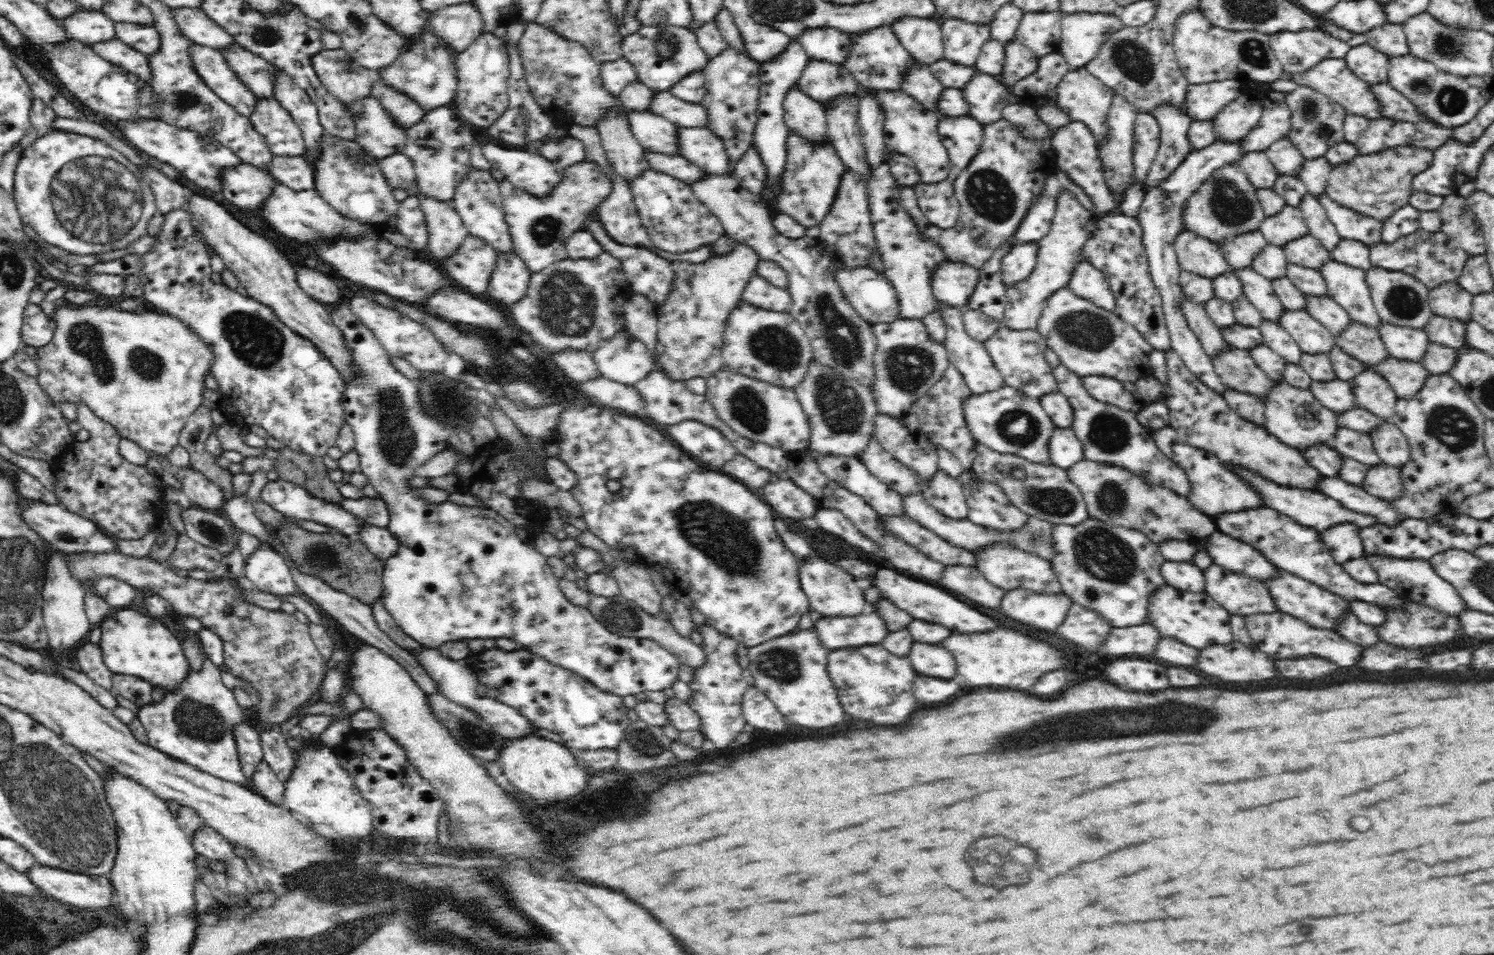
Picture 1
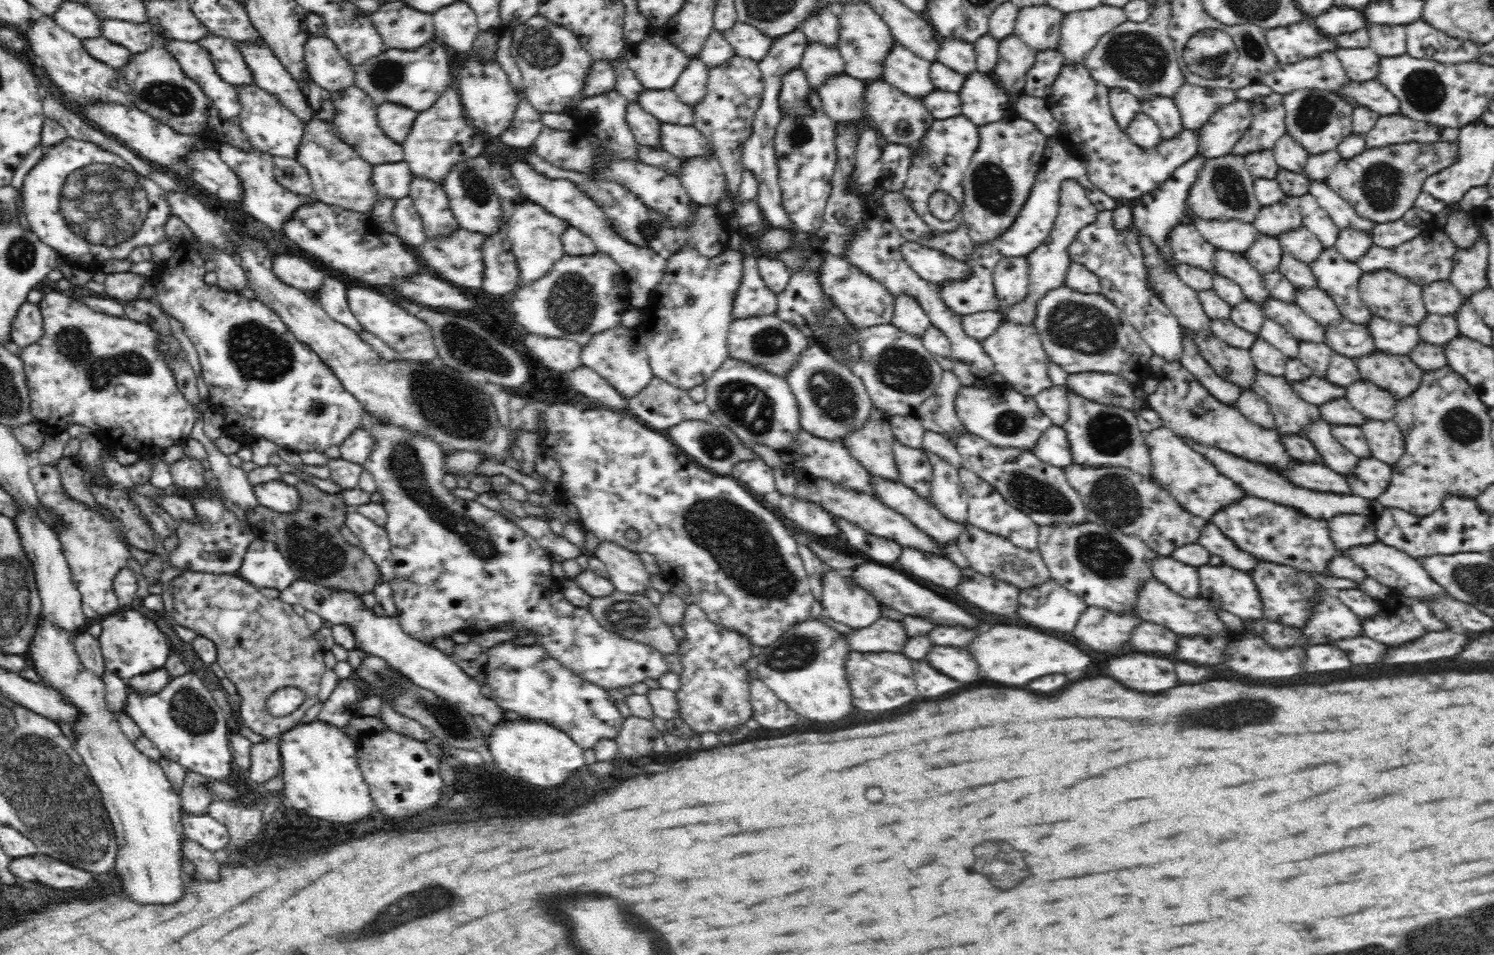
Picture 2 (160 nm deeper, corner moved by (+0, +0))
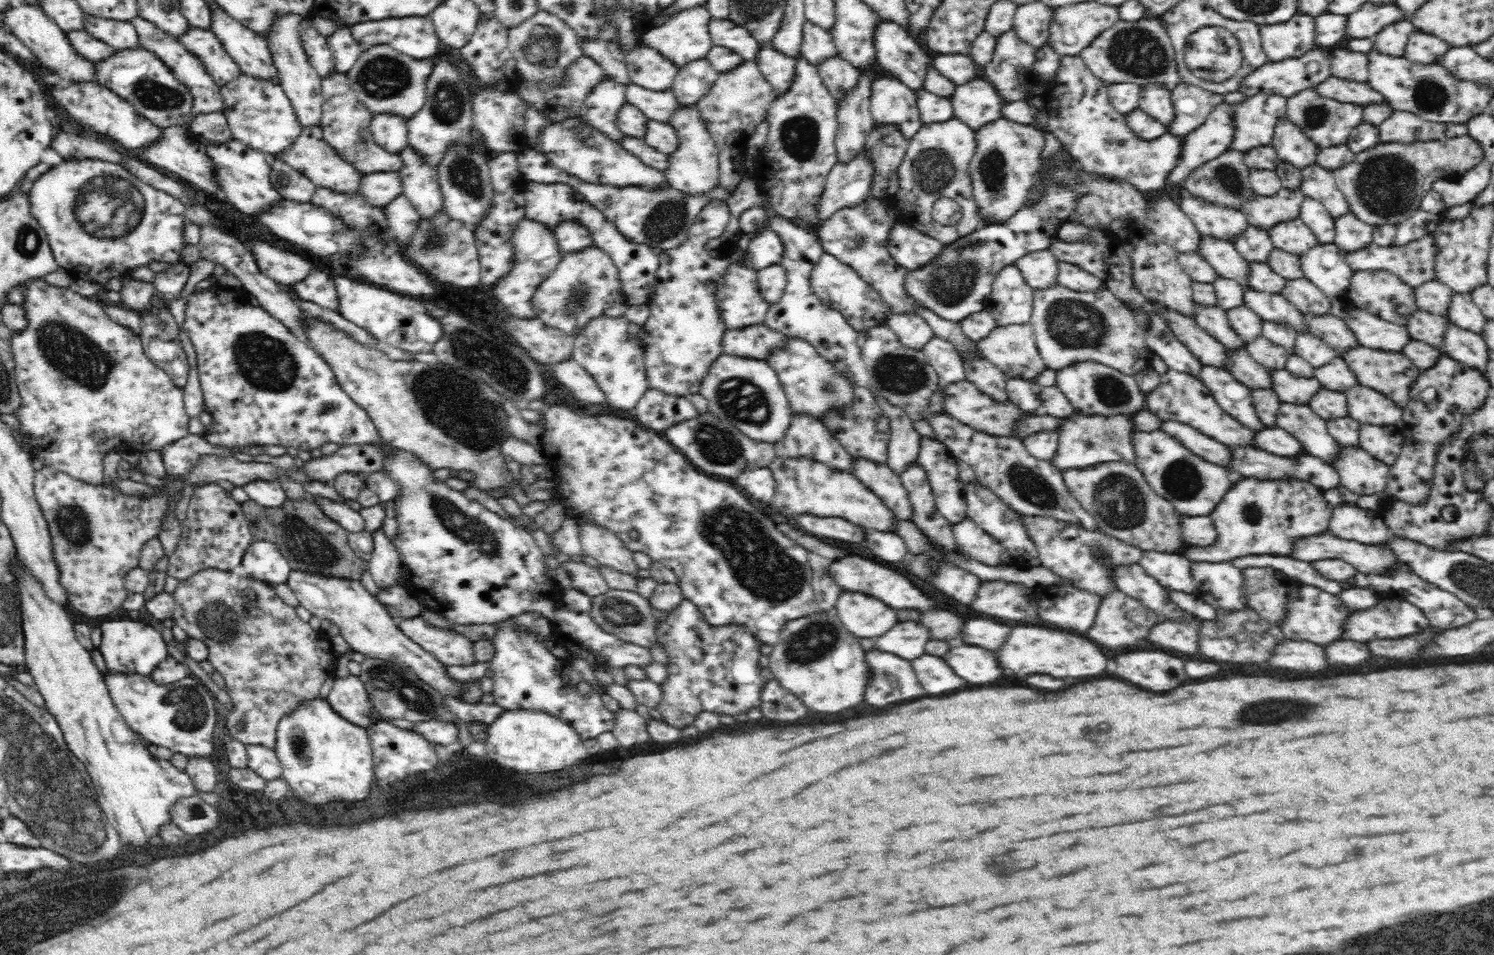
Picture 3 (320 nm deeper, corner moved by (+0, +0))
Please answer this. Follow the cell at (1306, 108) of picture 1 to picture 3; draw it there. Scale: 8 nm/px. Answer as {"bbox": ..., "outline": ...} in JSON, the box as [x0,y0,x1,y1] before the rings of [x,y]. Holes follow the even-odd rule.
{"bbox":[1285,89,1362,151],"outline":[[[1306,89],[1286,97],[1285,118],[1298,127],[1315,148],[1321,151],[1330,146],[1346,144],[1352,129],[1362,122],[1362,108],[1357,104],[1326,98],[1316,89]]]}

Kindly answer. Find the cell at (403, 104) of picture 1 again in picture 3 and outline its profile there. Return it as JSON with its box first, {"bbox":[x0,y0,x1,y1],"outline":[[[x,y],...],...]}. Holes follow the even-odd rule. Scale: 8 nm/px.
{"bbox":[370,113,408,153],"outline":[[[394,113],[375,114],[370,126],[374,140],[383,149],[400,153],[408,147],[407,118]]]}

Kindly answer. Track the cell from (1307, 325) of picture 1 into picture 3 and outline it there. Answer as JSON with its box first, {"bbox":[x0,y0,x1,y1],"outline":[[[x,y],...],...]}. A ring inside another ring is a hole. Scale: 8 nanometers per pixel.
{"bbox":[1244,288,1308,333],"outline":[[[1246,288],[1244,303],[1265,321],[1288,325],[1298,333],[1308,333],[1304,313],[1296,309],[1282,294]]]}

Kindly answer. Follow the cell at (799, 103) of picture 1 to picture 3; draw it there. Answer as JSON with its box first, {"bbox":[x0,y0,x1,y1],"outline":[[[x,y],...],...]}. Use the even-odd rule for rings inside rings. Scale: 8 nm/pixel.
{"bbox":[755,44,797,97],"outline":[[[765,44],[755,62],[761,67],[764,78],[771,84],[777,97],[789,92],[797,74],[795,58],[783,57]]]}

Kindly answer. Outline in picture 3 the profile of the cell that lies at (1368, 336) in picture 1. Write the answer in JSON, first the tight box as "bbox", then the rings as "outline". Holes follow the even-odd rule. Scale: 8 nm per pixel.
{"bbox":[1304,314,1358,354],"outline":[[[1304,314],[1308,332],[1321,338],[1328,346],[1332,346],[1336,352],[1344,354],[1352,348],[1358,347],[1356,333],[1348,327],[1345,319],[1336,315],[1326,314],[1326,316],[1314,316]]]}

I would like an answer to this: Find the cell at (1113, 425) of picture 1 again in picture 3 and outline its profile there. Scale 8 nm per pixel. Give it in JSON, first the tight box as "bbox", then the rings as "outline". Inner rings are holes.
{"bbox":[1054,410,1137,469],"outline":[[[1075,410],[1059,424],[1059,446],[1054,460],[1054,466],[1062,469],[1082,469],[1102,462],[1126,462],[1137,464],[1137,451],[1134,450],[1133,436],[1135,433],[1134,421],[1131,415],[1084,413]]]}

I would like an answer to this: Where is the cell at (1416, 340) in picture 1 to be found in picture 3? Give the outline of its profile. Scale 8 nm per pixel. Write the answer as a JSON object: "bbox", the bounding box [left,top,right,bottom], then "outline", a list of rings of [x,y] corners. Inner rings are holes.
{"bbox":[1345,309,1413,353],"outline":[[[1362,309],[1352,310],[1345,320],[1356,333],[1358,344],[1374,350],[1402,353],[1402,348],[1413,339],[1407,326],[1387,321]]]}

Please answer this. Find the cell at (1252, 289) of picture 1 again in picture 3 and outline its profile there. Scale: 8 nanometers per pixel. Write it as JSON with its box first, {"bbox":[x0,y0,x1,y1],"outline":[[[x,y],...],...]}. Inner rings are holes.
{"bbox":[1198,237,1250,288],"outline":[[[1202,237],[1198,253],[1206,259],[1218,276],[1235,280],[1245,288],[1249,287],[1250,263],[1242,258],[1234,244],[1216,238]]]}

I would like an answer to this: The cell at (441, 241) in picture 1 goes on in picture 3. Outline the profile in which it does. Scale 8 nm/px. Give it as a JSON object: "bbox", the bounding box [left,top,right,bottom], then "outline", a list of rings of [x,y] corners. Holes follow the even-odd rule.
{"bbox":[400,146,444,221],"outline":[[[408,146],[400,152],[403,166],[400,171],[403,196],[414,206],[422,221],[433,221],[443,210],[444,196],[436,169],[421,162]]]}

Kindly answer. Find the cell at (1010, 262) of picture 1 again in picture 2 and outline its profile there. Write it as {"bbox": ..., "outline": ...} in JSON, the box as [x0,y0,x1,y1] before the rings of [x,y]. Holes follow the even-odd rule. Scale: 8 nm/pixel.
{"bbox":[994,257,1028,314],"outline":[[[1002,257],[994,268],[994,288],[1001,305],[1000,314],[1026,296],[1028,290],[1028,257]]]}

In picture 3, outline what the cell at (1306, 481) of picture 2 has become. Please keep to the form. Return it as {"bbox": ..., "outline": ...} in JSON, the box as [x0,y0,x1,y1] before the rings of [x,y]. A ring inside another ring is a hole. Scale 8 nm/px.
{"bbox":[1231,447,1341,492],"outline":[[[1256,447],[1232,448],[1232,451],[1234,451],[1234,460],[1232,460],[1231,470],[1244,477],[1254,477],[1258,480],[1310,482],[1312,486],[1320,488],[1322,492],[1328,488],[1336,488],[1336,486],[1341,485],[1340,477],[1338,472],[1332,468],[1333,465],[1312,455],[1304,453],[1297,457],[1283,457]]]}

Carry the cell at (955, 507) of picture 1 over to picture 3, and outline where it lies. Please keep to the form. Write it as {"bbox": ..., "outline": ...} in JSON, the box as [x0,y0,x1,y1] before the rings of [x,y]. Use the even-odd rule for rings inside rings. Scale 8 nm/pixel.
{"bbox":[917,437,966,525],"outline":[[[922,437],[917,461],[926,469],[940,514],[952,525],[966,520],[965,482],[959,477],[950,450],[942,442]]]}

